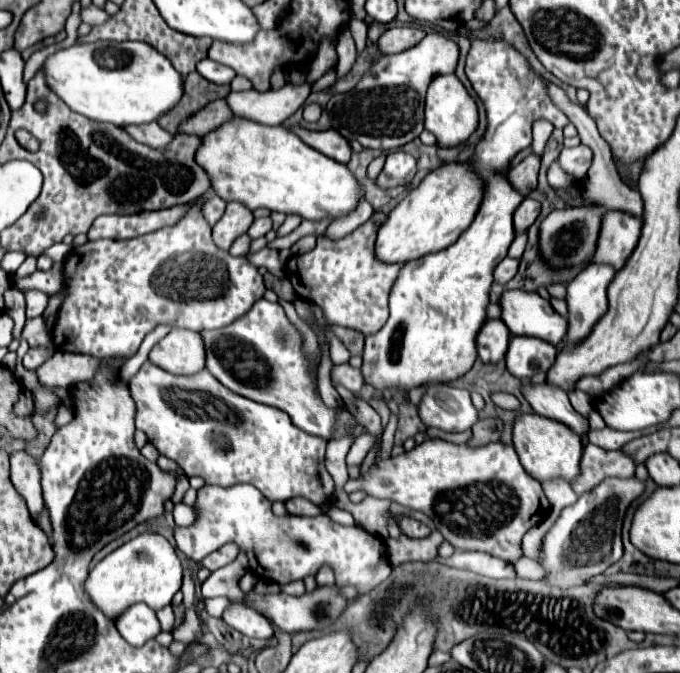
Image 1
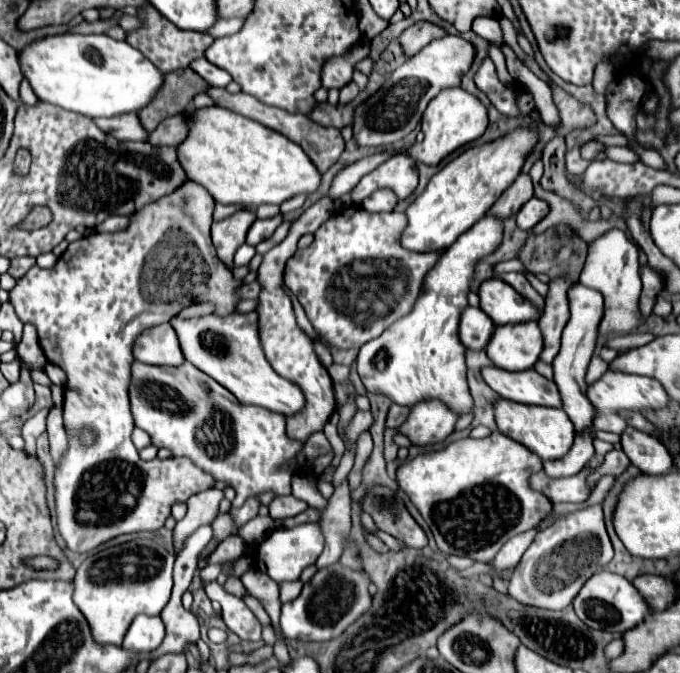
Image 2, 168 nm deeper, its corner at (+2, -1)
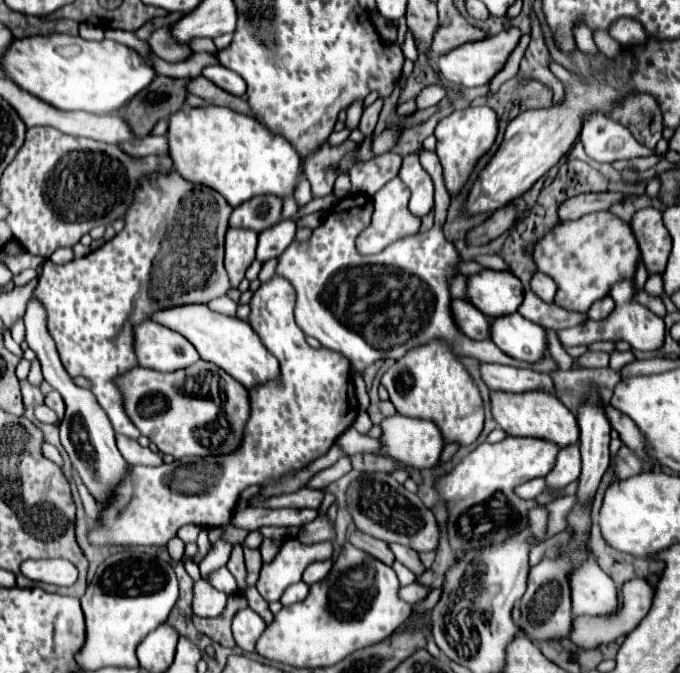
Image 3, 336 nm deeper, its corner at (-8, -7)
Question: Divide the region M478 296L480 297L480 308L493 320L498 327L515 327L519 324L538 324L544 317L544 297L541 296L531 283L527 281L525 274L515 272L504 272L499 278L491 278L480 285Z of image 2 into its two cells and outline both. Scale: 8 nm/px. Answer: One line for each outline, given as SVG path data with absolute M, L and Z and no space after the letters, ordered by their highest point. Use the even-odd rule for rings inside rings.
M504 272L499 275L499 278L505 284L511 285L511 287L513 287L517 293L520 293L521 296L536 302L536 305L540 306L540 308L544 308L544 297L535 291L534 287L531 286L531 283L527 281L525 274Z
M497 276L491 278L480 285L478 296L480 297L480 308L493 320L493 324L498 327L515 327L519 324L538 324L544 317L544 310L536 305L536 302L523 297L517 293L511 285L505 284Z

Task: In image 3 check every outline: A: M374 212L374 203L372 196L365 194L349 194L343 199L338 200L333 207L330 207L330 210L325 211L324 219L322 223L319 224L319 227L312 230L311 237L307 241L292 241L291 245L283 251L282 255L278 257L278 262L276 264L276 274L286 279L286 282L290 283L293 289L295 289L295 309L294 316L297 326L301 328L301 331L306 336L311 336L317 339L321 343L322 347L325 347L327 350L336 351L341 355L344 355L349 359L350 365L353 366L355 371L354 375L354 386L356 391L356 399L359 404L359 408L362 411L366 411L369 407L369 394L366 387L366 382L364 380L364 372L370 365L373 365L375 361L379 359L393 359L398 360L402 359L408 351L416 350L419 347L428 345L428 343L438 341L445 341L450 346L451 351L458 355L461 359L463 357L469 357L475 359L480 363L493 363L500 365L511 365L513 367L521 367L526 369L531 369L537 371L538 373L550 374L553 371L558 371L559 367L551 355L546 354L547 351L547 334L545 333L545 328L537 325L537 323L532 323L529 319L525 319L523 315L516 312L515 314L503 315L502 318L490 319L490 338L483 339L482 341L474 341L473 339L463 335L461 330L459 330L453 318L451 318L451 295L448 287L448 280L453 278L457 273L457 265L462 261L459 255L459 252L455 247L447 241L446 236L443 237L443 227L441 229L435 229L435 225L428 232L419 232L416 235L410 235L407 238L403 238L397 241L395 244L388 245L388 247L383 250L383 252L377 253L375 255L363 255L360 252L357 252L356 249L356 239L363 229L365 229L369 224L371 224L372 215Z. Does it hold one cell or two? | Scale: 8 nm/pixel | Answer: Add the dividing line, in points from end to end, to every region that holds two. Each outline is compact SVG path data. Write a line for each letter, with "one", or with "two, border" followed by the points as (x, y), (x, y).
A: two, border (490, 337), (502, 350), (514, 358), (532, 362), (546, 354)

